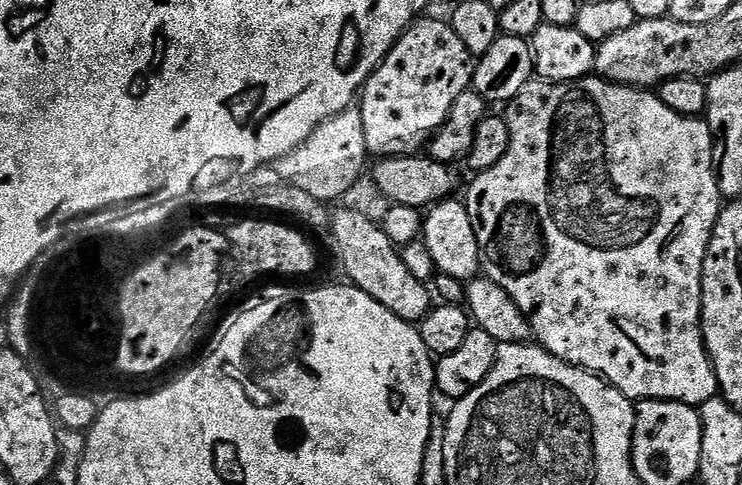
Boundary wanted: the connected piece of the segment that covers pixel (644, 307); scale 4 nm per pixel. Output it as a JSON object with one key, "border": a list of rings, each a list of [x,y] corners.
{"border":[[[595,74],[585,76],[582,80],[567,80],[561,84],[533,78],[528,81],[526,86],[522,86],[522,90],[513,100],[507,101],[506,108],[508,108],[506,119],[510,132],[510,144],[506,154],[502,154],[502,160],[494,162],[494,166],[490,166],[486,171],[475,173],[474,179],[476,181],[469,186],[468,197],[466,197],[468,213],[474,226],[474,234],[478,238],[480,266],[483,275],[487,276],[489,280],[498,282],[498,286],[502,286],[502,290],[506,290],[506,294],[510,294],[510,298],[518,306],[518,310],[522,310],[522,314],[528,319],[528,324],[532,327],[532,336],[538,341],[539,347],[544,348],[550,355],[557,356],[559,360],[565,360],[566,363],[572,364],[576,368],[585,368],[588,372],[595,372],[596,375],[604,377],[608,383],[614,385],[629,400],[633,402],[641,400],[677,400],[680,404],[691,404],[693,406],[698,406],[702,402],[710,402],[710,398],[718,395],[720,387],[716,381],[714,366],[710,362],[708,351],[704,349],[704,335],[700,329],[702,266],[706,258],[706,250],[710,246],[710,238],[716,225],[716,219],[722,207],[722,197],[718,190],[718,182],[716,181],[714,146],[712,145],[712,135],[710,134],[710,126],[707,119],[685,116],[680,112],[676,112],[670,106],[666,106],[666,103],[660,100],[659,95],[655,91],[630,88],[626,84],[613,84],[611,80],[601,80]]]}

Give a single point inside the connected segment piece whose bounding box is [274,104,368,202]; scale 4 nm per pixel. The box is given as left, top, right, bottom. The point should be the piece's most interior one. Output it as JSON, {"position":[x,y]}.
{"position":[327,165]}

